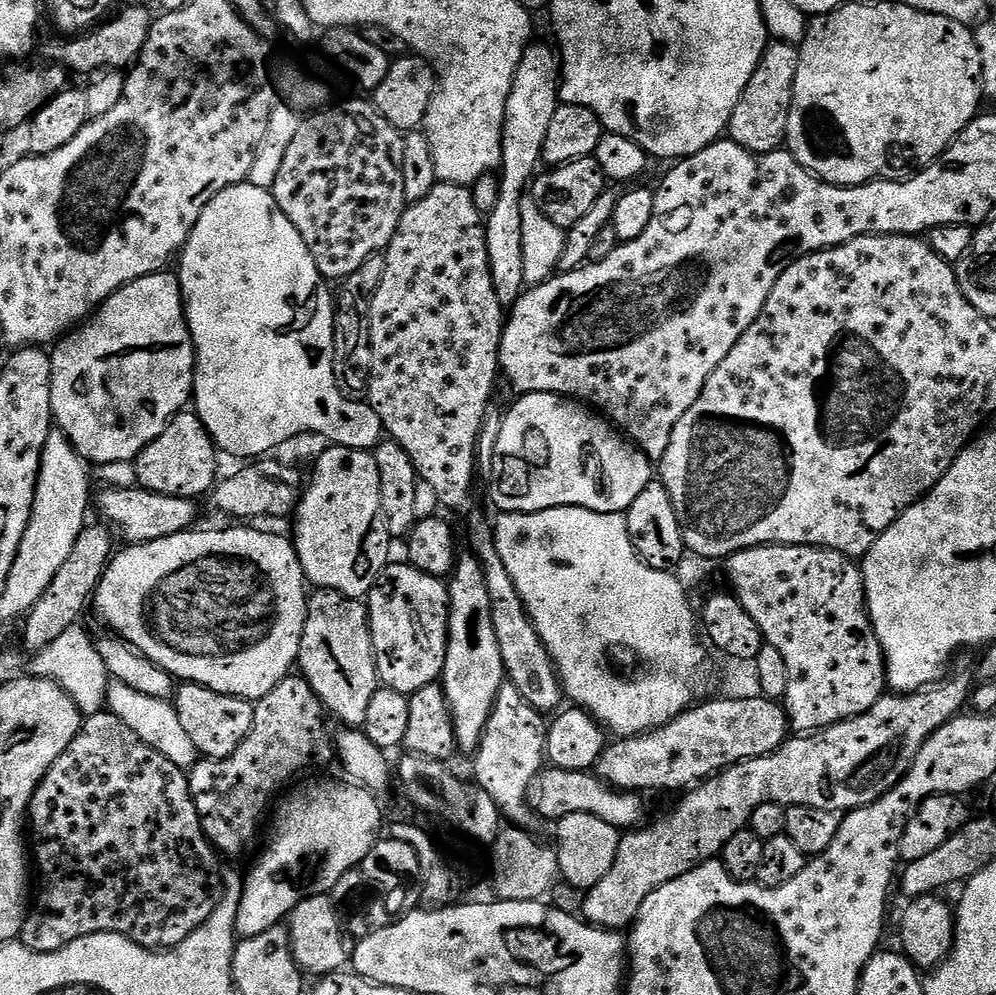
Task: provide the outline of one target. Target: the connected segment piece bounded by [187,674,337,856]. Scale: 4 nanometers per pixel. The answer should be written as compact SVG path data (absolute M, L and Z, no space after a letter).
M303 675L285 676L282 682L278 682L278 686L274 686L274 690L270 690L270 694L255 701L255 705L254 726L250 734L246 734L242 746L238 746L234 754L221 760L201 758L187 773L188 785L200 815L204 837L212 843L217 853L224 855L225 852L228 856L236 856L251 846L252 839L268 812L268 799L279 788L286 787L295 776L300 776L311 768L324 768L331 760L333 763L337 759L334 728L328 725L329 713Z

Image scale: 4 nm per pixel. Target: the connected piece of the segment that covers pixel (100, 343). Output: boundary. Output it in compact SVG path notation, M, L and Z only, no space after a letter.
M168 270L155 272L122 286L104 300L83 326L67 333L51 349L53 421L68 435L81 456L93 465L135 461L137 454L150 446L150 442L154 442L154 438L158 438L158 434L162 434L168 423L185 411L193 399L196 347L188 319L184 317L180 277L170 273Z

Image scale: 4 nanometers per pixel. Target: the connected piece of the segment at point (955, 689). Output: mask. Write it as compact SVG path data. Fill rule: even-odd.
M960 668L949 680L941 678L935 684L929 684L927 688L920 688L916 692L885 694L878 702L874 702L874 706L870 706L868 712L860 716L851 716L848 720L829 728L821 728L818 732L793 735L772 755L732 764L723 772L709 776L707 780L687 789L681 795L684 797L665 814L664 820L645 823L621 835L618 854L614 858L614 866L610 866L610 874L606 874L598 886L583 893L583 919L598 928L609 930L624 930L635 924L638 910L642 910L642 902L646 902L654 890L666 886L666 882L674 882L674 878L682 878L682 874L694 870L707 860L717 859L723 853L726 842L730 842L738 830L751 825L754 810L763 804L814 806L818 810L830 810L837 814L847 814L856 808L873 804L882 798L882 794L894 790L894 786L902 782L914 758L918 758L918 750L922 750L934 730L965 711L973 687L973 673L969 669L967 672Z

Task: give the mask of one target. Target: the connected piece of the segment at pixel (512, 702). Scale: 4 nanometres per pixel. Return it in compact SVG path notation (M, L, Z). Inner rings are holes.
M505 682L498 690L494 710L486 724L480 749L474 753L476 760L475 783L500 807L503 819L517 824L517 829L528 830L538 820L532 809L530 793L532 783L546 767L548 750L548 724L545 717L522 696L522 690Z

